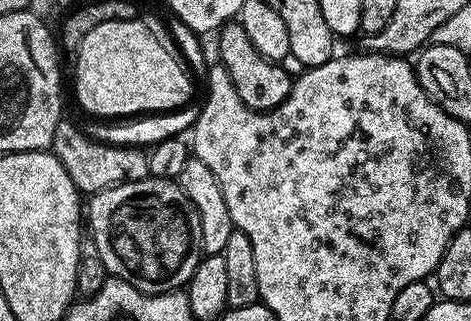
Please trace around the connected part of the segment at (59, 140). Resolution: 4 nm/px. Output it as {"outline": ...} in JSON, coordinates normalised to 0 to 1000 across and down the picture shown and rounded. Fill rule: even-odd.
{"outline":[[[146,364],[132,368],[130,383],[117,389],[110,477],[130,505],[134,526],[142,526],[142,551],[151,551],[166,595],[195,614],[206,598],[225,595],[255,570],[318,555],[316,489],[297,455],[259,458],[255,445],[227,445],[206,433],[178,421]]]}

